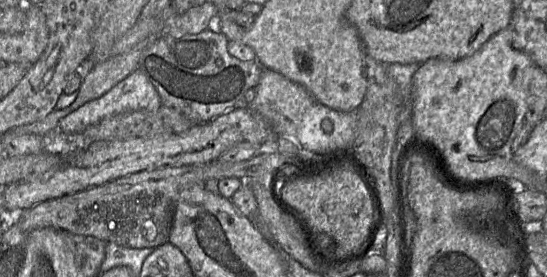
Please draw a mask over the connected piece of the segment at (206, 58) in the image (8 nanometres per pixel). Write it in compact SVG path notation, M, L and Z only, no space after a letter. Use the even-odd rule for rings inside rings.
M210 29L183 36L166 35L157 39L144 50L137 68L156 88L162 106L176 110L193 122L205 123L231 110L231 108L235 108L237 102L242 101L245 92L258 85L264 70L256 59L241 61L231 56L227 50L227 43L228 39L224 34Z

